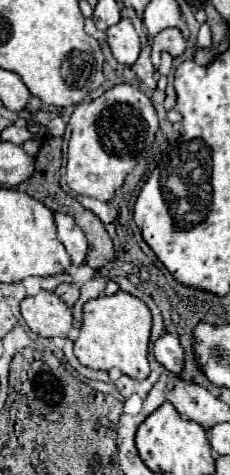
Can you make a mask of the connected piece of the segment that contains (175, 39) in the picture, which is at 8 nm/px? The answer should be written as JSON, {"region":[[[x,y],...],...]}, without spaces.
{"region":[[[164,29],[162,33],[158,33],[154,37],[154,45],[152,45],[152,63],[154,63],[154,67],[160,65],[160,53],[162,51],[168,51],[174,59],[184,55],[186,41],[184,41],[182,33],[178,33],[178,29]]]}

